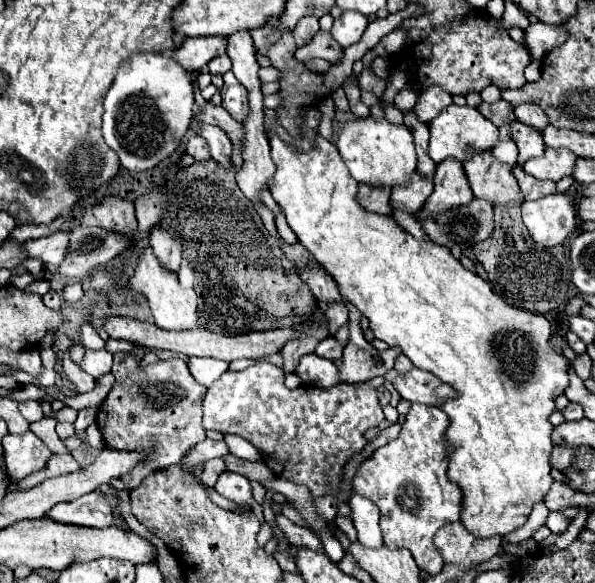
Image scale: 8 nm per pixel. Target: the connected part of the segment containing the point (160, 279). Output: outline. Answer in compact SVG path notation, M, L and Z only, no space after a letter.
M151 245L145 247L139 253L139 257L137 257L137 269L135 269L135 275L131 277L131 289L141 291L147 297L157 327L167 329L167 331L185 331L185 329L195 329L197 327L197 321L199 321L199 313L197 313L197 293L193 289L183 289L179 285L177 273L169 271L155 257Z

